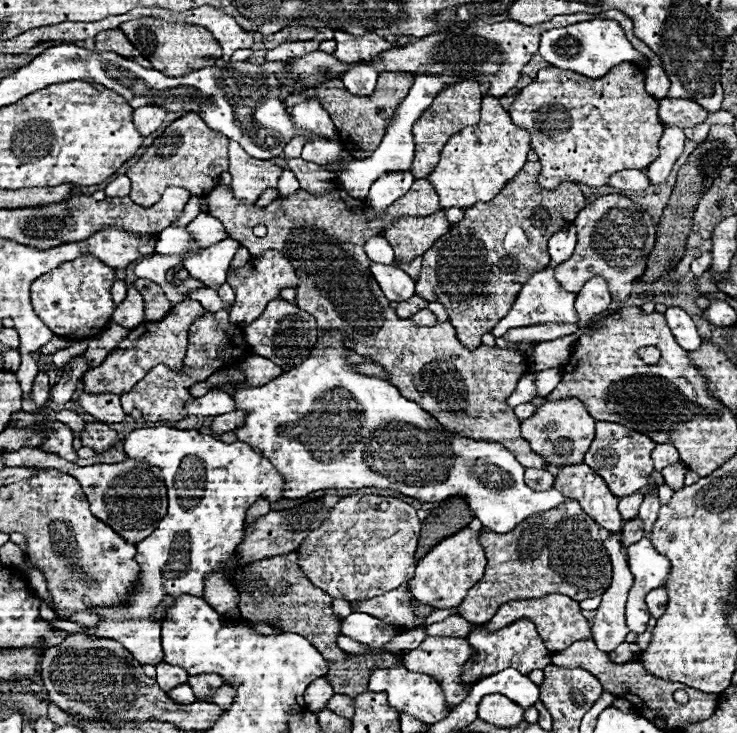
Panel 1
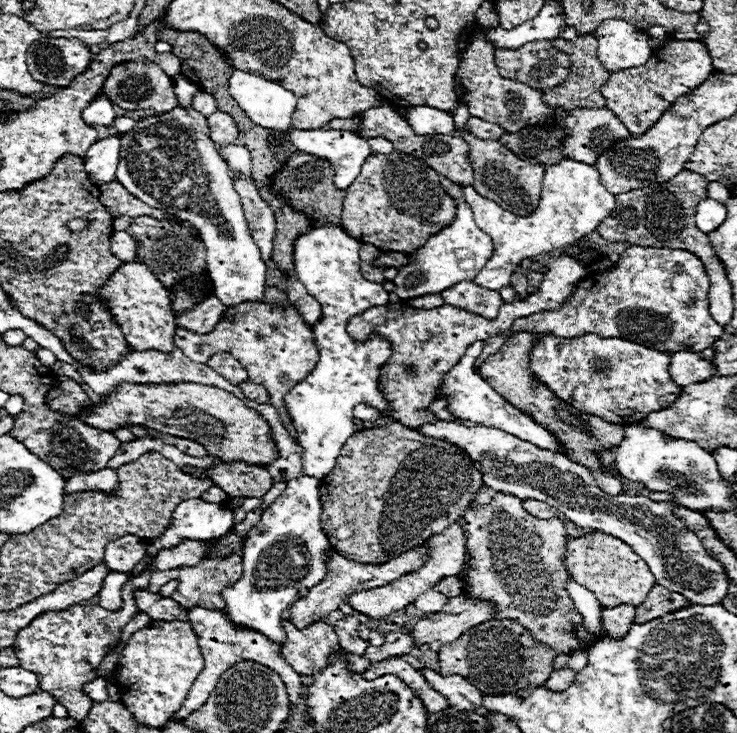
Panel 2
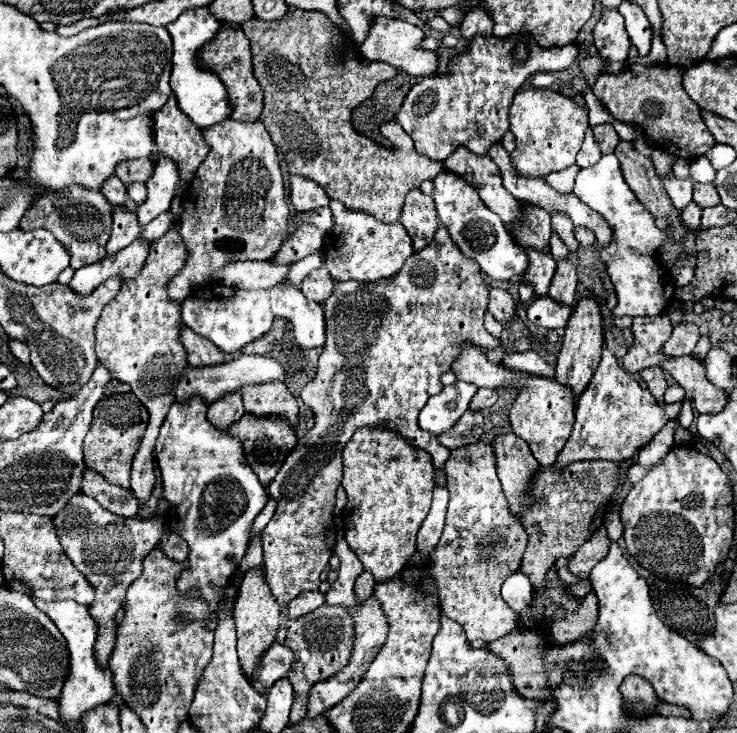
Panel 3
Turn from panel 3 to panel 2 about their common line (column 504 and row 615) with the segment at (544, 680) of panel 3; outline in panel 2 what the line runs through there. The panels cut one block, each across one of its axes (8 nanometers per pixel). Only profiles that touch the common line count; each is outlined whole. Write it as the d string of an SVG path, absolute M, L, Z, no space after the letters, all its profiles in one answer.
M656 584L648 592L648 598L640 606L636 606L636 624L644 624L644 622L650 622L650 620L660 618L664 614L676 612L680 608L686 608L688 604L690 602L682 594L670 592L664 586Z

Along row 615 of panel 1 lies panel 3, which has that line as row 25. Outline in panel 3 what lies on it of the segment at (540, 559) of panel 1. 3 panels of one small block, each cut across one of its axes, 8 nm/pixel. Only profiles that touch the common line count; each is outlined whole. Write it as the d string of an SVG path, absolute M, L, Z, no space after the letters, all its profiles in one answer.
M472 8L462 20L458 32L466 44L470 44L476 34L492 38L492 18L488 16L488 12L484 12L484 8Z

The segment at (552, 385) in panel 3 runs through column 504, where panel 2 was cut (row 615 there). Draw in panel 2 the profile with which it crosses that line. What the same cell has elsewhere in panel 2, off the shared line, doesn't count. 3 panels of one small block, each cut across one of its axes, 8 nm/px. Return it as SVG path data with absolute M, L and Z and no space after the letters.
M452 524L448 526L444 532L436 534L436 536L430 536L430 540L424 542L424 546L430 550L430 556L428 560L414 572L410 574L404 574L400 578L396 578L394 582L386 584L386 586L380 586L380 588L374 588L374 590L362 590L362 592L356 592L348 598L348 604L356 610L356 612L362 612L366 614L368 618L372 620L382 620L386 616L390 616L392 612L398 612L398 610L404 610L408 604L414 604L414 600L422 594L422 592L428 592L432 590L444 576L456 576L460 570L462 570L462 564L464 564L464 554L466 554L466 544L464 544L464 530L460 524Z

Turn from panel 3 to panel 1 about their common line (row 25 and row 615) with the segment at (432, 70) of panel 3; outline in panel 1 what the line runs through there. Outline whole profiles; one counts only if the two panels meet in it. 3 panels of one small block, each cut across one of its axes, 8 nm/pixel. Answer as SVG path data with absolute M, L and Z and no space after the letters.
M402 584L396 590L386 592L384 596L376 596L370 600L354 600L352 610L372 614L374 618L380 618L384 622L396 622L404 628L414 628L414 608L416 600L408 594L408 584Z

